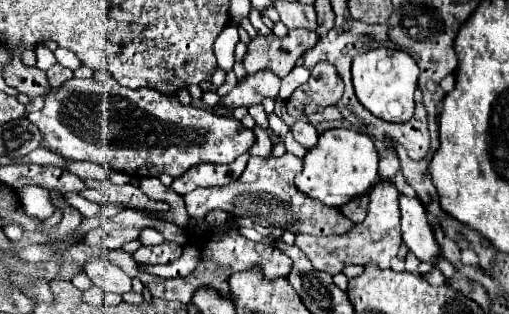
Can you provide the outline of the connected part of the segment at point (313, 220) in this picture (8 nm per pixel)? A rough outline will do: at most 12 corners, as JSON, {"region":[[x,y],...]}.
{"region":[[250,156],[226,186],[188,192],[188,216],[220,208],[254,224],[312,236],[354,222],[302,194],[302,160]]}

